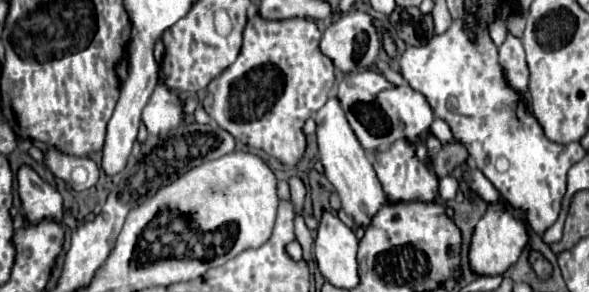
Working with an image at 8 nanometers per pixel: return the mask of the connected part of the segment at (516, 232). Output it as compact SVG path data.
M506 201L490 205L486 215L478 221L472 233L468 265L474 275L504 275L510 265L514 265L528 243L528 227L520 209L514 209Z

